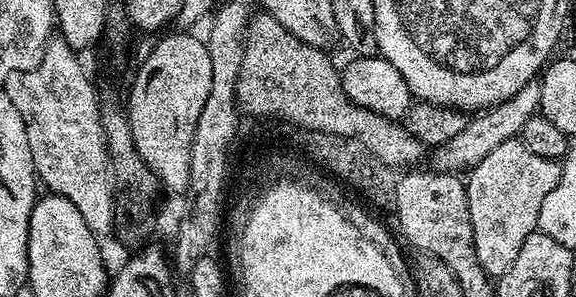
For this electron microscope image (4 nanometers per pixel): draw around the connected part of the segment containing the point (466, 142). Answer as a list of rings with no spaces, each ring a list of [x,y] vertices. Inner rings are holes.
[[[532,81],[526,83],[512,99],[506,99],[504,103],[496,104],[486,111],[468,118],[465,129],[461,129],[461,133],[457,133],[457,137],[453,137],[453,141],[445,141],[430,152],[430,170],[448,173],[470,172],[471,168],[481,161],[485,161],[485,157],[489,157],[489,153],[493,153],[493,149],[497,149],[497,145],[522,136],[525,121],[529,121],[529,117],[537,114],[540,101],[541,89],[538,82]]]

